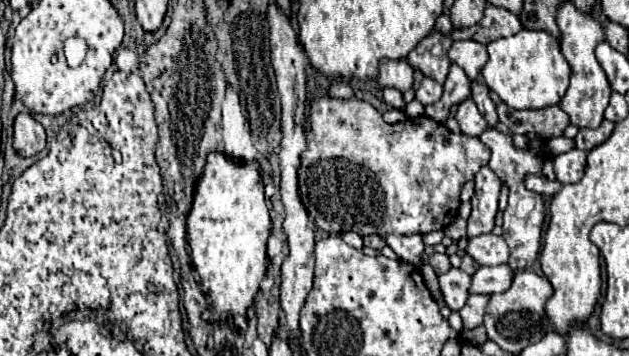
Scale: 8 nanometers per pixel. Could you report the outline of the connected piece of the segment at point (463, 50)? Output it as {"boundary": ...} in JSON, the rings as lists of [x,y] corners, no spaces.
{"boundary":[[[453,41],[449,49],[449,59],[463,67],[469,79],[477,79],[489,57],[485,45],[477,41]]]}

